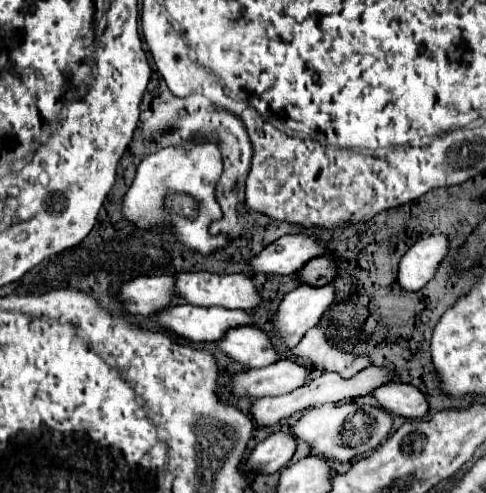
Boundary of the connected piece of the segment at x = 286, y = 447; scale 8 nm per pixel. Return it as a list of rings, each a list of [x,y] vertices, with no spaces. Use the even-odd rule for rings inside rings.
[[[279,428],[255,446],[255,450],[249,456],[247,470],[277,472],[279,468],[289,464],[295,450],[297,450],[297,438],[289,430]]]

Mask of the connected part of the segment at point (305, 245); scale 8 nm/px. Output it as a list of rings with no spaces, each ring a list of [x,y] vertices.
[[[289,234],[269,244],[251,260],[251,268],[263,274],[295,274],[311,258],[325,252],[325,244],[313,234]]]

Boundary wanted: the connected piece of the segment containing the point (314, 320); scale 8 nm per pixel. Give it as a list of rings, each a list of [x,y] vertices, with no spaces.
[[[301,284],[293,292],[289,292],[279,304],[279,310],[275,314],[275,326],[285,344],[289,348],[297,346],[305,332],[319,324],[319,320],[335,300],[337,300],[335,284],[325,286]]]

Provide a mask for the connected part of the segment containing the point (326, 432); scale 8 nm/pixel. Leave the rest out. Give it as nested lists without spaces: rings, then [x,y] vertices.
[[[347,402],[341,406],[335,404],[323,404],[309,408],[297,426],[293,428],[293,434],[299,440],[305,440],[315,452],[321,456],[335,460],[335,462],[349,462],[357,454],[369,454],[373,452],[391,432],[393,426],[393,414],[383,410],[381,406],[361,406],[357,402]]]

